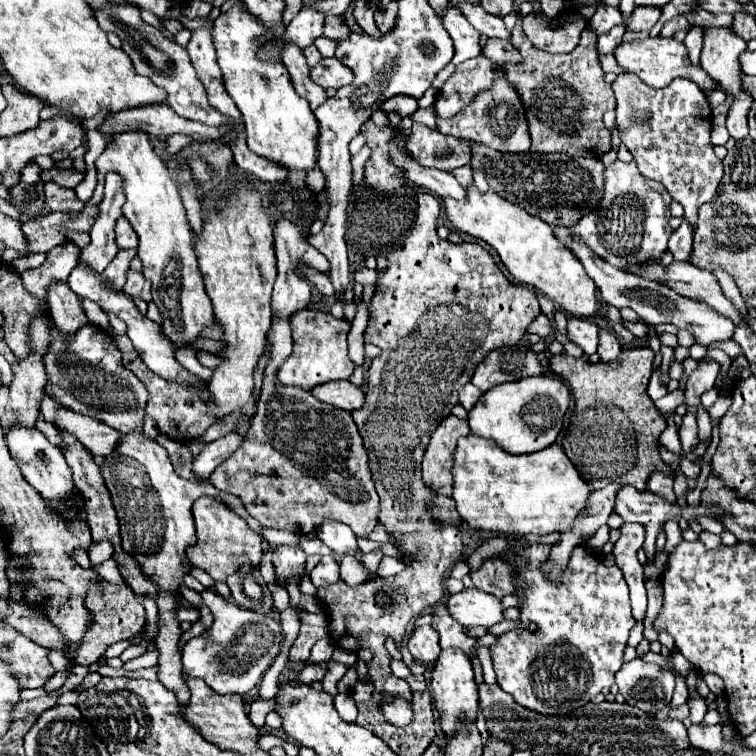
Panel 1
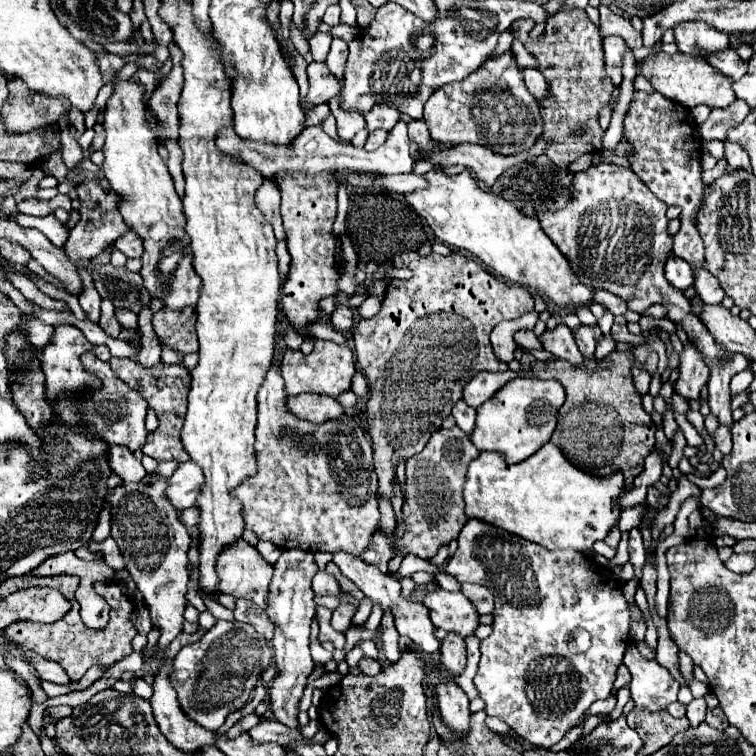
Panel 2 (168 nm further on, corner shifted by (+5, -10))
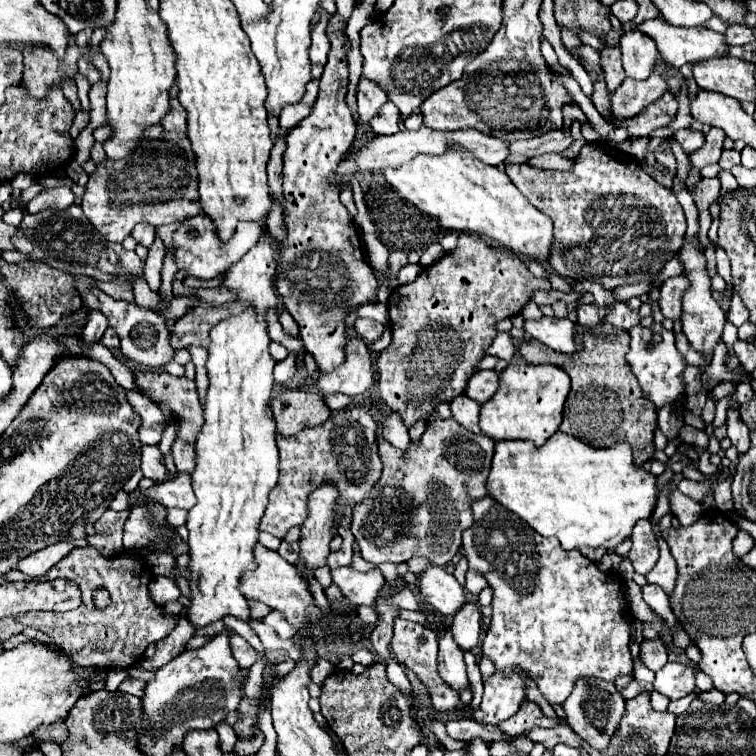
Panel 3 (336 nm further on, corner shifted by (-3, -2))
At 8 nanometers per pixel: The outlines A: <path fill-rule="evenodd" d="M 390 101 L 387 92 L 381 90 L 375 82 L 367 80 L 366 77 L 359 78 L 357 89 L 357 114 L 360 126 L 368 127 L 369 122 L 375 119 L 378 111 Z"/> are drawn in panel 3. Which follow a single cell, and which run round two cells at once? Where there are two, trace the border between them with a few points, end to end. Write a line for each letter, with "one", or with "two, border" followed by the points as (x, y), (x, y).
A: one

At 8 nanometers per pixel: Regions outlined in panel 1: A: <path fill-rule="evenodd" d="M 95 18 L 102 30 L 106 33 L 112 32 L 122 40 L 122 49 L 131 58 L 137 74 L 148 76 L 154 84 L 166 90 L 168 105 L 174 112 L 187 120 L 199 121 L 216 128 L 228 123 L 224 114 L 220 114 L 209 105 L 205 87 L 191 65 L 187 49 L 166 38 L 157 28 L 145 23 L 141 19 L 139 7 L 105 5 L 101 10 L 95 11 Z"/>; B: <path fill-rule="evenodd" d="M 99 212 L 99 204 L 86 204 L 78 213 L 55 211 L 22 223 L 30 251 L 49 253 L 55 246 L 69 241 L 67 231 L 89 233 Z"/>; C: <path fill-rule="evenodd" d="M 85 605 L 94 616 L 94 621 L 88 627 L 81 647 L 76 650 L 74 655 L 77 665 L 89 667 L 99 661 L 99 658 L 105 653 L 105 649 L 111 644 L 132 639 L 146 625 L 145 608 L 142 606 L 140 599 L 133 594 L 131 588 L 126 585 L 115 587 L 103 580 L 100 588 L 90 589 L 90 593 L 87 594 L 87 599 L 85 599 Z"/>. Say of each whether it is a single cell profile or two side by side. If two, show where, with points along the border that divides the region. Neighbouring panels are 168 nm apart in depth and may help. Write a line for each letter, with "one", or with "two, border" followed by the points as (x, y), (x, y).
A: one
B: one
C: one

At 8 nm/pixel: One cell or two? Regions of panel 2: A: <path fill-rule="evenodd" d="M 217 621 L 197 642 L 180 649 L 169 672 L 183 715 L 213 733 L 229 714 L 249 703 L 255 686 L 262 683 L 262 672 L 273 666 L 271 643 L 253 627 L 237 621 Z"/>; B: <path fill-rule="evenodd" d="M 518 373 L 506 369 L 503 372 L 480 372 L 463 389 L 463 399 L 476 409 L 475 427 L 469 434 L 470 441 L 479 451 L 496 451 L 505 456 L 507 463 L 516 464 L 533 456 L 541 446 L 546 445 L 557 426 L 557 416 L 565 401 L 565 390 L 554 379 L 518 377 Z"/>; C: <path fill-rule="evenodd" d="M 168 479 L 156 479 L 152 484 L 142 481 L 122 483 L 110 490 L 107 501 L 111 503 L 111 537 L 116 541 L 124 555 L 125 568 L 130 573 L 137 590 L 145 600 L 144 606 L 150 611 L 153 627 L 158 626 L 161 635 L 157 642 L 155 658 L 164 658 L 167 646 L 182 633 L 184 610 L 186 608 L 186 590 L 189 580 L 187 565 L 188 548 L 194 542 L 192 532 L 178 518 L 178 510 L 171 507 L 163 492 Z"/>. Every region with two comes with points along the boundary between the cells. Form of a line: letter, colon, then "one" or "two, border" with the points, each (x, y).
A: one
B: two, border (517, 376), (510, 379), (476, 409)
C: one

